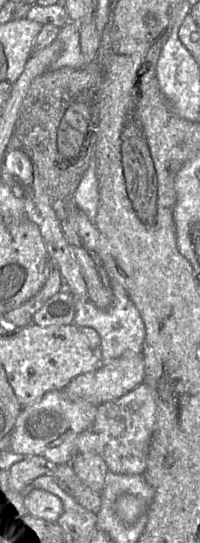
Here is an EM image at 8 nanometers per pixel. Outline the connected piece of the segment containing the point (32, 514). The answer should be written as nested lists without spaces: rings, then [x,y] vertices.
[[[29,489],[22,501],[29,519],[57,523],[63,512],[63,504],[55,495],[39,489]]]

